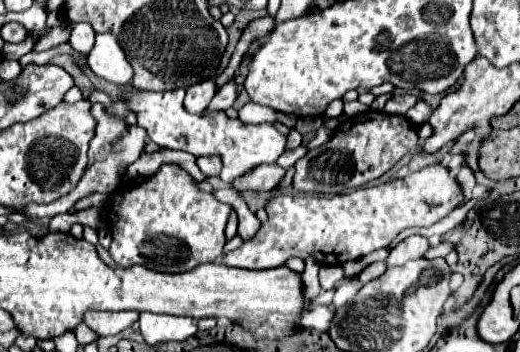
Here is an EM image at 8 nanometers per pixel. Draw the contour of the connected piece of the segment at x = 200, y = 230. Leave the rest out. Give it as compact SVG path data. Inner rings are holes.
M162 165L152 177L144 179L138 185L132 185L132 183L120 185L118 193L122 195L122 201L116 207L108 203L104 207L104 217L112 231L112 243L108 251L110 251L110 257L120 267L144 265L156 271L180 273L184 269L194 269L196 265L202 265L204 261L216 261L222 255L222 247L226 243L224 227L232 207L220 203L214 195L200 191L198 183L182 167Z

